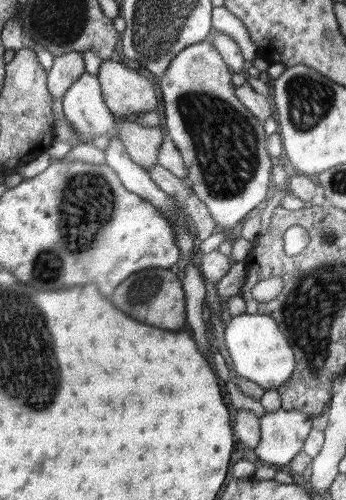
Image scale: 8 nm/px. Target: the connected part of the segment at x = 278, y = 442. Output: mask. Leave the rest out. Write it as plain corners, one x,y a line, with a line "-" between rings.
281,408
278,411
266,413
260,418
259,444
248,455
263,460
266,465
288,465
303,450
303,444
305,444
311,429
312,419
299,411
286,411

